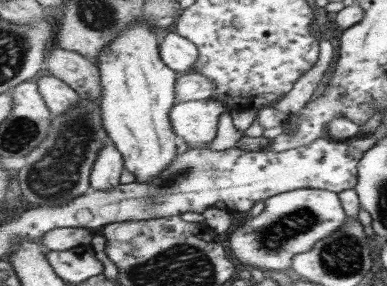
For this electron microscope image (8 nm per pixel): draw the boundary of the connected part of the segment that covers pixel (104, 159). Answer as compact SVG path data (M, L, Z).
M109 139L94 165L91 188L95 190L109 190L113 186L119 186L125 168L123 153L117 148L115 142Z

